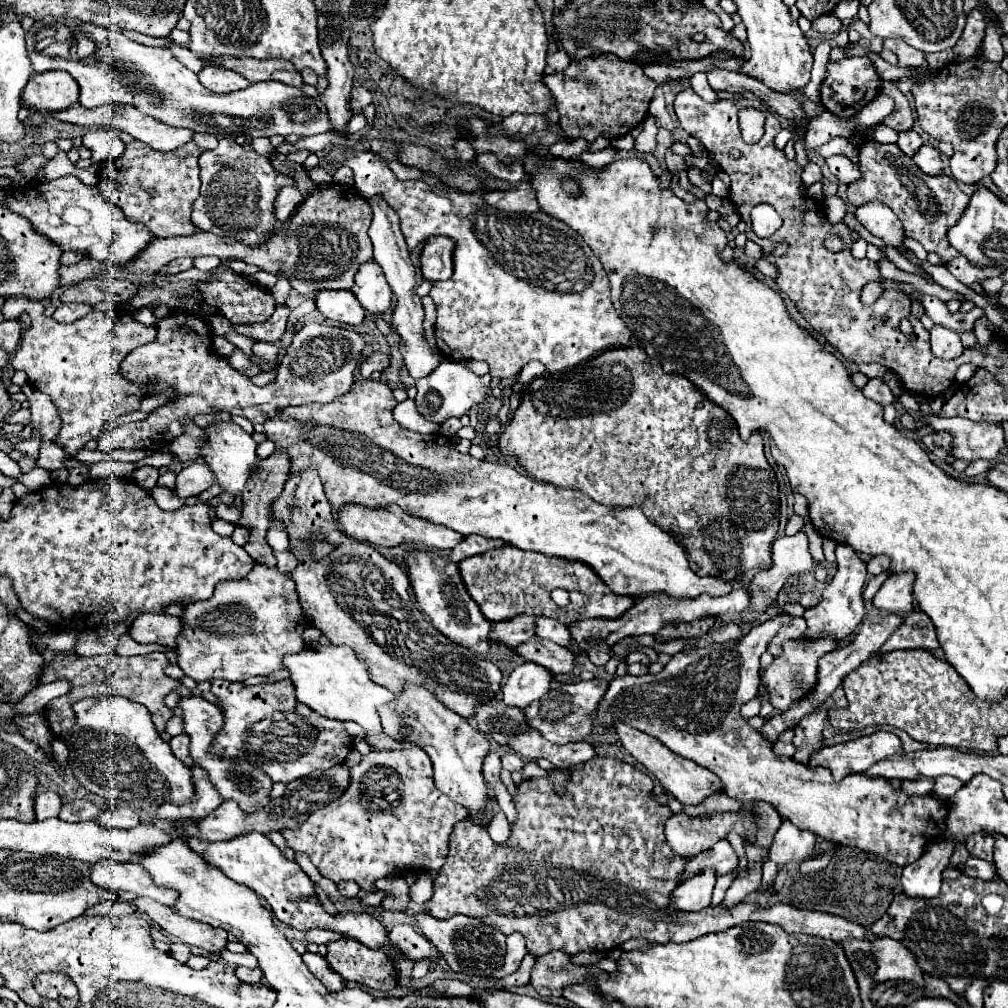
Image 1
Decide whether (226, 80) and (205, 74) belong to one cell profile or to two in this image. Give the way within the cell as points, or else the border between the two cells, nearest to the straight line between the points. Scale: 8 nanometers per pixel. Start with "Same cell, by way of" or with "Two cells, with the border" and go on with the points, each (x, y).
Same cell, by way of (216, 79)

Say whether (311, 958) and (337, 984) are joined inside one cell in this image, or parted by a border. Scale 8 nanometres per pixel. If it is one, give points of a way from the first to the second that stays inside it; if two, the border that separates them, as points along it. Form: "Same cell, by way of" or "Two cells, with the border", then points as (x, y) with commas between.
Same cell, by way of (324, 971)

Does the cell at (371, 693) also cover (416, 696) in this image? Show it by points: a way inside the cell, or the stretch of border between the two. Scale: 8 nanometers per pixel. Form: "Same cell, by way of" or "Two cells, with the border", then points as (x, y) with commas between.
Two cells, with the border (385, 734), (384, 728), (381, 724), (379, 708), (381, 708), (381, 706), (393, 706), (393, 704), (395, 704), (396, 695)

